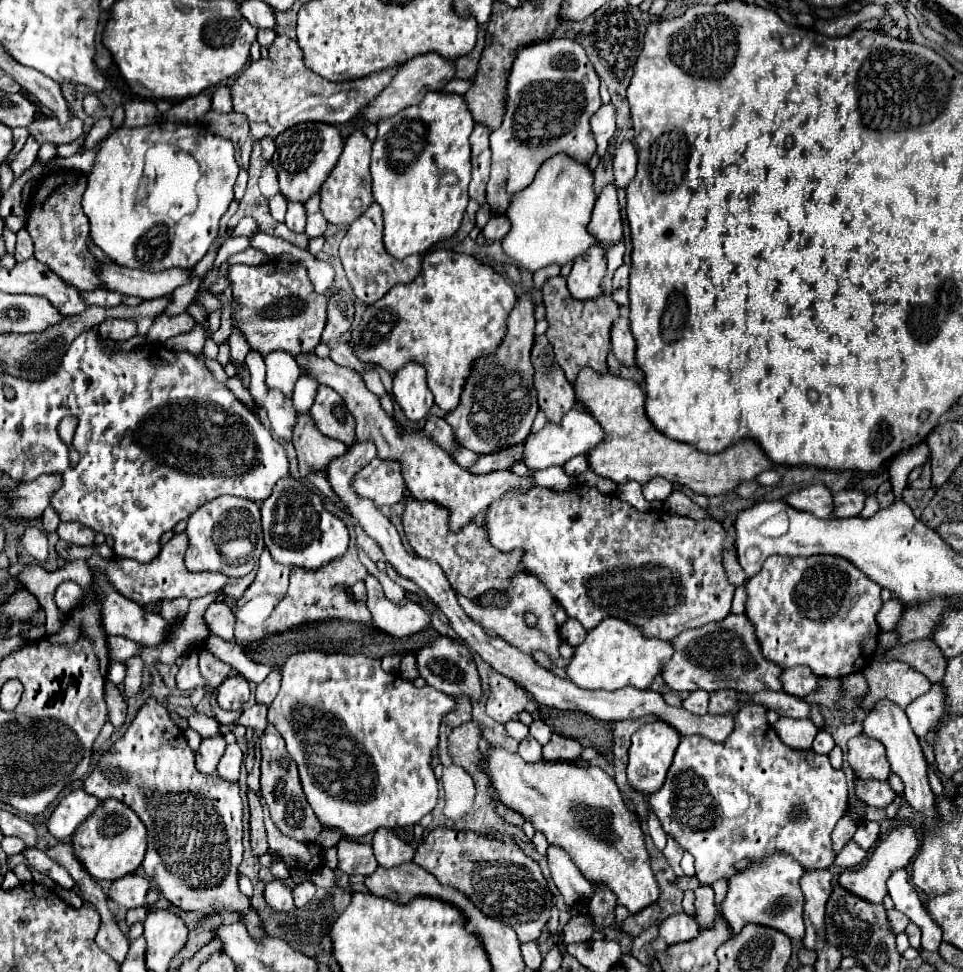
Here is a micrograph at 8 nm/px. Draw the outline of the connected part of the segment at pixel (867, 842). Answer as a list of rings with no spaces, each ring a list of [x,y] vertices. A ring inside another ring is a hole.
[[[866,821],[866,823],[862,823],[862,825],[858,827],[858,831],[856,831],[856,835],[852,837],[852,841],[854,841],[858,847],[862,847],[864,851],[870,851],[870,849],[874,847],[874,843],[878,841],[878,837],[880,837],[880,823],[876,823],[876,821]]]

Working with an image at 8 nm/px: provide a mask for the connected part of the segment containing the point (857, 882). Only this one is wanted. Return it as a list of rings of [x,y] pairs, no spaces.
[[[900,825],[896,827],[886,839],[880,841],[880,845],[870,853],[868,861],[860,867],[860,869],[852,869],[852,871],[842,871],[838,877],[840,887],[844,887],[846,891],[850,891],[852,895],[868,901],[868,903],[882,903],[884,897],[888,895],[888,887],[886,881],[888,877],[896,871],[902,869],[910,863],[910,859],[914,857],[914,853],[918,851],[918,839],[916,839],[916,831],[910,825]]]

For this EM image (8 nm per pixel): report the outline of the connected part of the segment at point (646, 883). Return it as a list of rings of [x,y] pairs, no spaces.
[[[492,745],[488,755],[484,757],[482,769],[490,779],[494,799],[528,819],[536,831],[546,835],[546,841],[550,845],[562,847],[588,881],[606,885],[616,895],[618,905],[626,907],[630,913],[638,913],[660,899],[660,885],[650,869],[650,853],[644,843],[644,831],[640,827],[640,821],[636,813],[626,807],[614,779],[600,767],[578,767],[566,761],[526,763],[518,753],[510,753],[504,747]]]

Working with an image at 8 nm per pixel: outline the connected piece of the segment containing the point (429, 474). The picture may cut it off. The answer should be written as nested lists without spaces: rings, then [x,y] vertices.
[[[312,353],[300,355],[300,359],[296,359],[296,361],[302,369],[308,367],[308,375],[316,377],[322,385],[328,385],[342,395],[348,411],[352,411],[352,415],[356,419],[356,439],[358,441],[372,439],[378,447],[380,459],[400,463],[400,471],[406,481],[406,487],[412,491],[412,495],[416,495],[416,499],[432,499],[450,509],[452,531],[458,531],[464,523],[468,523],[474,517],[484,519],[488,507],[494,501],[498,501],[504,493],[508,493],[508,491],[528,493],[530,489],[536,487],[534,473],[528,473],[524,477],[514,475],[512,471],[492,471],[486,475],[468,473],[454,459],[450,459],[450,455],[446,455],[444,449],[438,447],[438,443],[434,443],[420,429],[418,431],[404,429],[404,427],[400,429],[396,425],[396,421],[390,415],[386,415],[386,411],[382,409],[378,395],[374,395],[366,389],[362,377],[356,371],[352,371],[348,367],[340,367],[340,365],[332,363],[330,359],[312,359]]]

